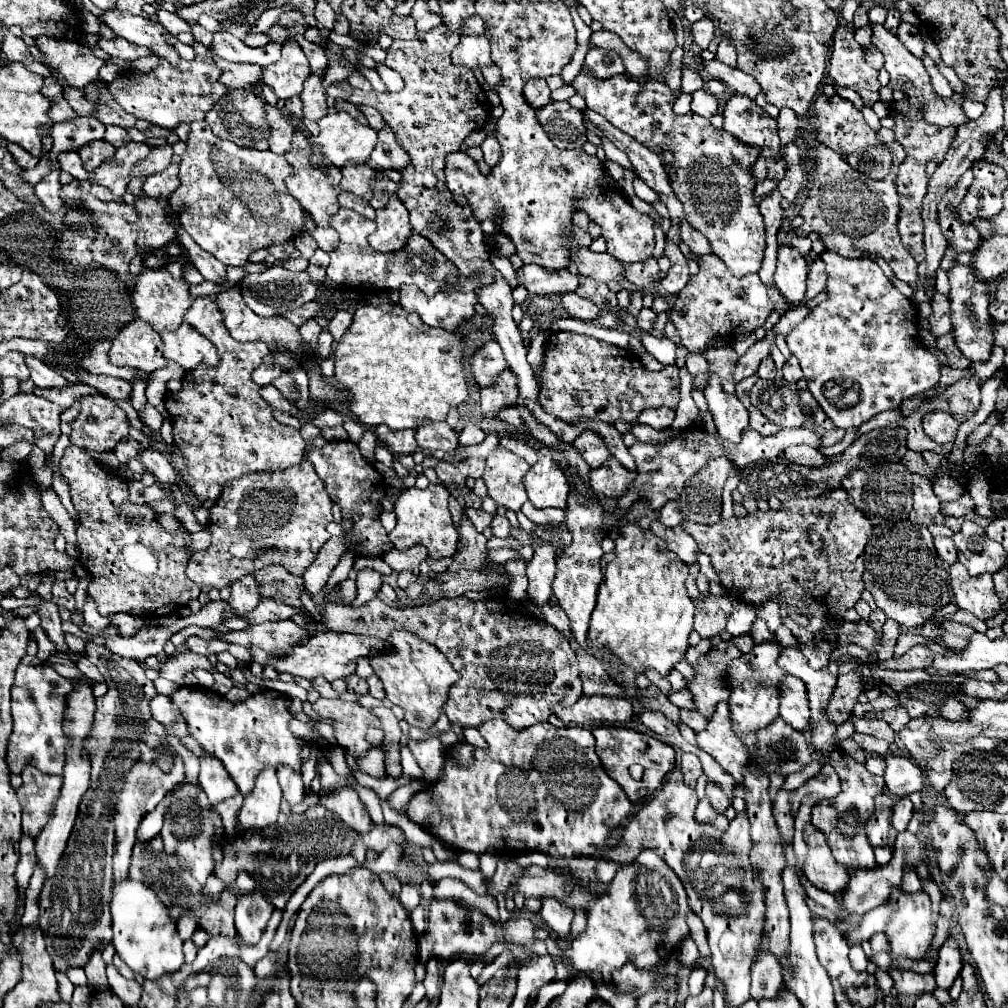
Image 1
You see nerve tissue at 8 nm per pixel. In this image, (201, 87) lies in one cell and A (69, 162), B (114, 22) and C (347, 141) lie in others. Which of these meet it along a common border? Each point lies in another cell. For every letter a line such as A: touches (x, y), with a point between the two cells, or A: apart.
A: apart
B: touches (171, 63)
C: apart

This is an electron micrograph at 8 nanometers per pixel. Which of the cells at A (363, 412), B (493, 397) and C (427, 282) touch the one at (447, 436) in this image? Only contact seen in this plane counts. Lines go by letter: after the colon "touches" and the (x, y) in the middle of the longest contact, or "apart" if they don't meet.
A: touches (429, 420)
B: apart
C: apart

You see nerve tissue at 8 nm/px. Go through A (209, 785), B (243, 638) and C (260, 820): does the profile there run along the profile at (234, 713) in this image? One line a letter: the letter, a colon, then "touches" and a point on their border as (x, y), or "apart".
A: touches (225, 769)
B: apart
C: touches (257, 777)

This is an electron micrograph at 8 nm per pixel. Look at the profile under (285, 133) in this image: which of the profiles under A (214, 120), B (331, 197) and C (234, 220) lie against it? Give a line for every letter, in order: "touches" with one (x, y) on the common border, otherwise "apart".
A: touches (267, 124)
B: touches (290, 143)
C: touches (275, 152)

